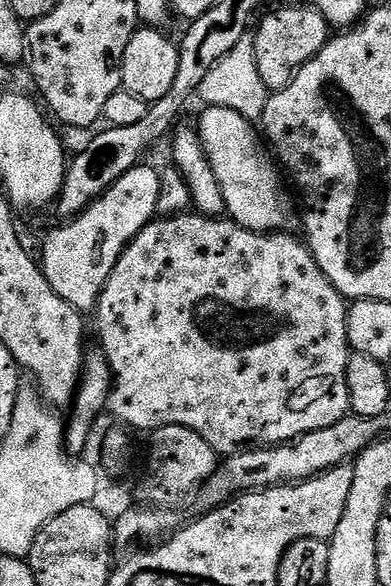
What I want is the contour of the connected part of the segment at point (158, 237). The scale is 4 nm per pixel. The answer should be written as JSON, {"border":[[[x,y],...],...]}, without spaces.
{"border":[[[188,212],[179,214],[175,218],[159,218],[152,220],[148,226],[134,241],[128,246],[127,251],[121,256],[121,260],[117,262],[117,268],[113,270],[105,288],[99,297],[99,305],[93,311],[95,317],[95,330],[99,333],[99,342],[101,345],[101,353],[107,358],[107,363],[111,365],[111,373],[113,375],[113,385],[111,387],[111,401],[109,403],[109,414],[116,418],[116,423],[122,424],[124,427],[130,428],[132,431],[144,430],[150,432],[160,430],[166,426],[184,426],[193,432],[197,432],[197,436],[201,436],[214,448],[215,453],[220,456],[234,456],[244,448],[254,444],[259,448],[270,448],[273,446],[281,446],[288,442],[293,442],[300,438],[302,434],[308,434],[314,430],[321,428],[329,428],[333,424],[337,424],[342,418],[348,417],[351,405],[349,404],[349,388],[347,387],[345,374],[347,372],[347,361],[351,359],[352,349],[351,342],[347,339],[347,311],[349,309],[348,299],[339,293],[339,289],[330,282],[325,276],[325,272],[321,272],[321,268],[317,264],[317,260],[307,249],[302,241],[299,242],[287,232],[272,232],[269,234],[258,234],[252,230],[246,230],[243,226],[238,226],[236,222],[222,218],[206,218],[204,214]]]}

